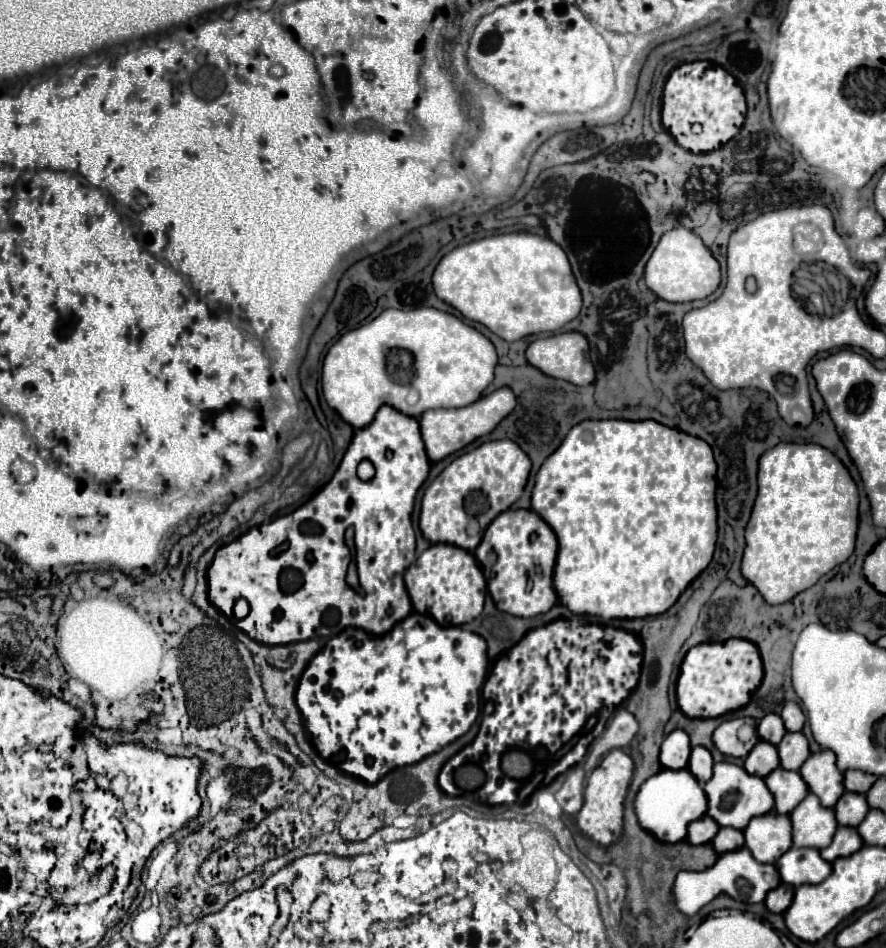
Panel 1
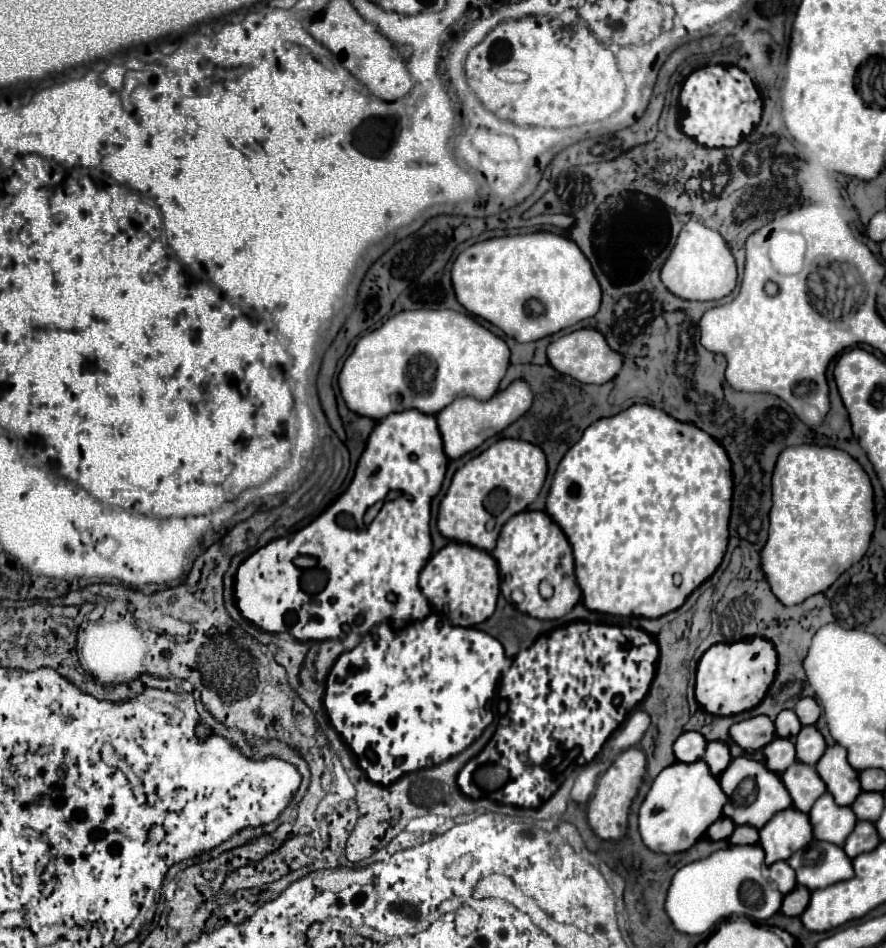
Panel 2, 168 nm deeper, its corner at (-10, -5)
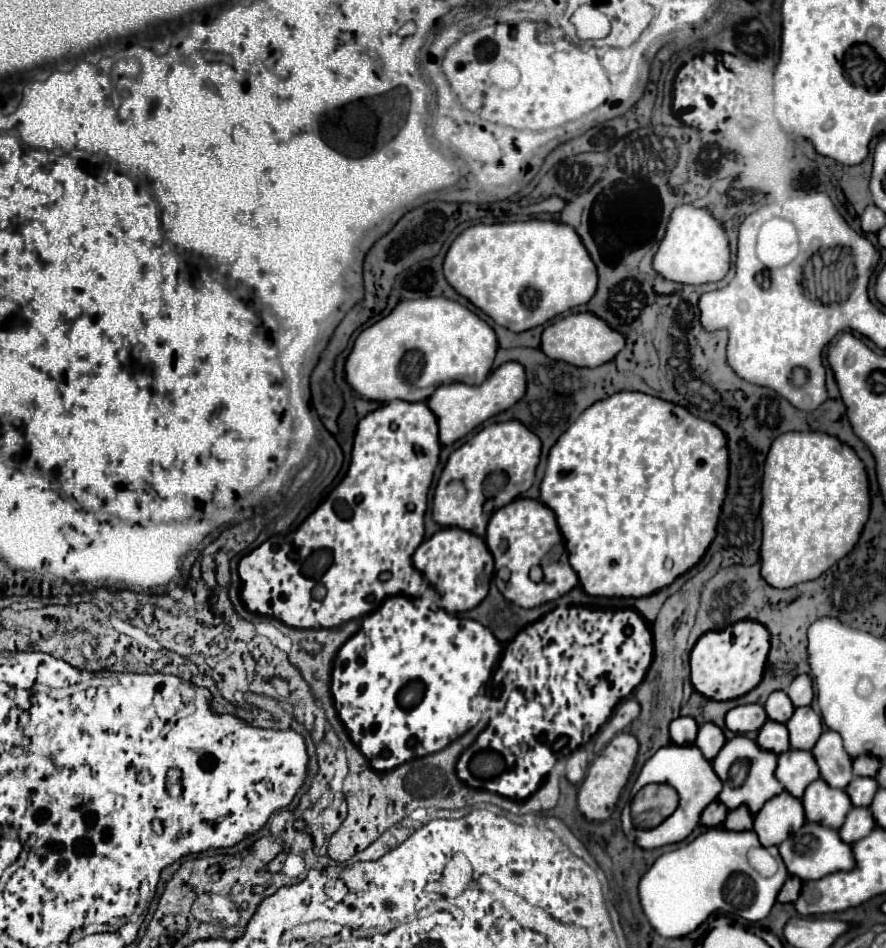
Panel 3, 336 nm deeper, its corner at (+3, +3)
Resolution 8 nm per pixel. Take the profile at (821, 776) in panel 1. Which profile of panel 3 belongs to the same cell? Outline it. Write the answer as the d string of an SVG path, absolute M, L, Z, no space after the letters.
M827 729L819 737L819 741L811 753L813 753L813 757L819 765L821 777L827 785L833 785L839 789L845 789L849 785L849 781L853 779L851 757L843 749L843 741L841 741L841 735L837 731Z

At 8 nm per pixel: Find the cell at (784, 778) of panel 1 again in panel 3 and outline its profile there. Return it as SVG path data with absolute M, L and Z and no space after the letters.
M789 749L779 755L775 775L787 793L793 793L793 797L801 799L805 787L819 779L819 769L811 751Z

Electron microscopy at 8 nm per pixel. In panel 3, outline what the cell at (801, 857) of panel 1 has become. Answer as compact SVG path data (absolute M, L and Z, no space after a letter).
M805 823L797 833L793 833L789 839L785 839L779 845L779 853L789 873L795 877L801 877L801 881L817 881L817 877L825 877L841 869L853 869L851 845L845 845L839 839L839 833L835 829L829 829L817 823Z

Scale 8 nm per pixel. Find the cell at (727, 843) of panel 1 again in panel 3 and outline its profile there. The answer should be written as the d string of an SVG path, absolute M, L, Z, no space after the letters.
M739 807L729 811L723 827L729 831L749 831L753 827L753 817L747 807Z

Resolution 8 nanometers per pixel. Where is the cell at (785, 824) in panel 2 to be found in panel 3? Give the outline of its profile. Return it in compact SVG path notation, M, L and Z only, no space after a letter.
M783 791L777 797L769 799L755 815L753 831L759 835L763 847L771 847L781 845L781 841L785 841L785 837L801 829L803 823L805 813L801 801Z

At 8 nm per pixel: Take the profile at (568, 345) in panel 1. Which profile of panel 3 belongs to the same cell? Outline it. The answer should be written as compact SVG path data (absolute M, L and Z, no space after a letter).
M577 313L559 319L557 323L545 327L541 335L541 351L555 361L565 361L577 367L597 367L615 359L615 355L623 349L625 339L621 333L613 331L605 321L591 313Z

